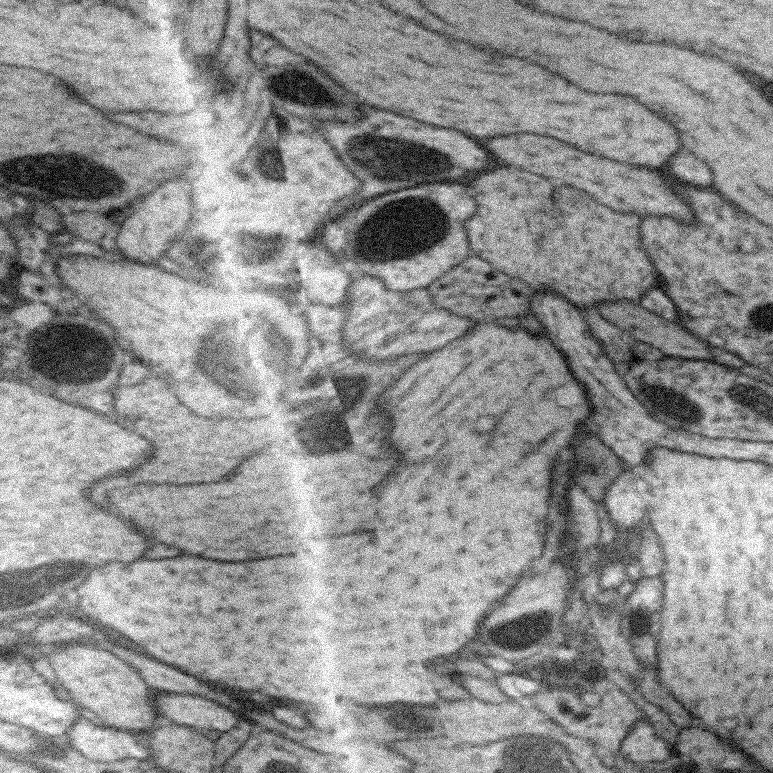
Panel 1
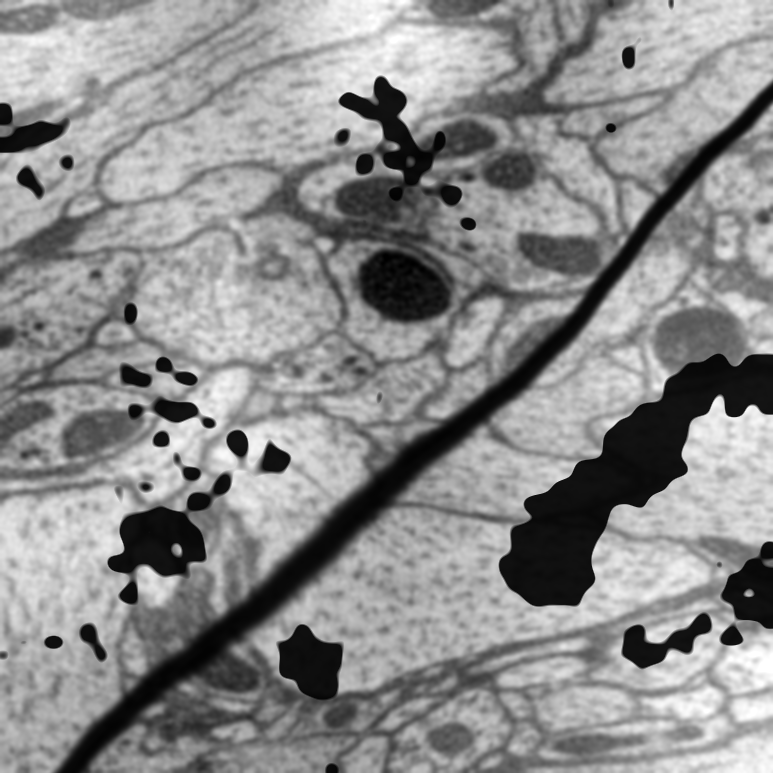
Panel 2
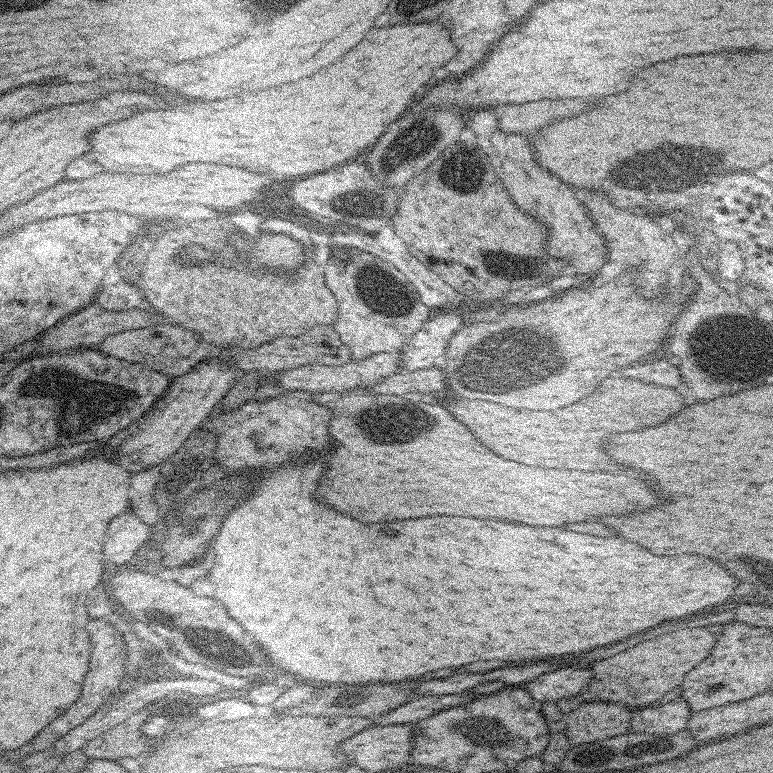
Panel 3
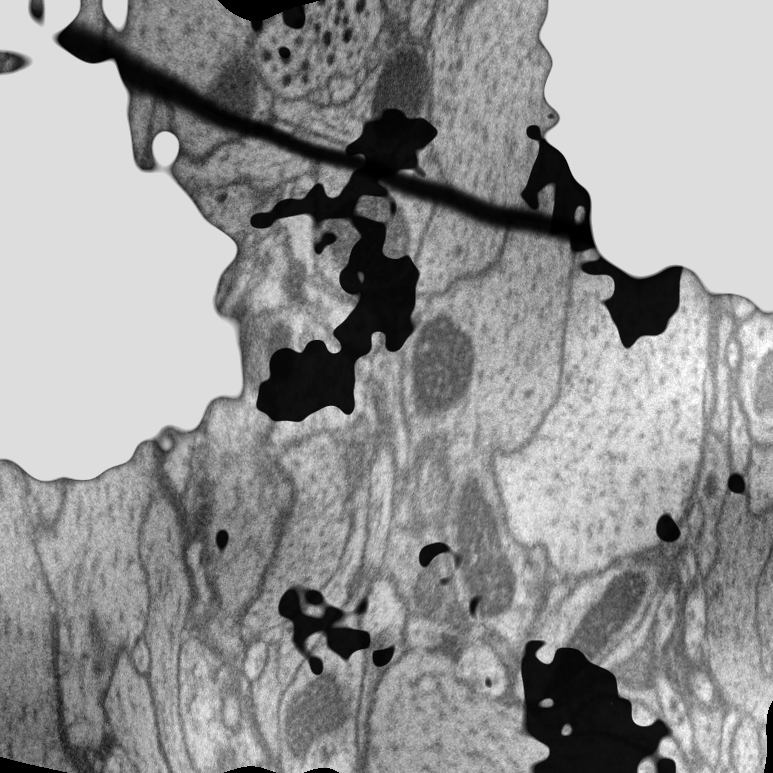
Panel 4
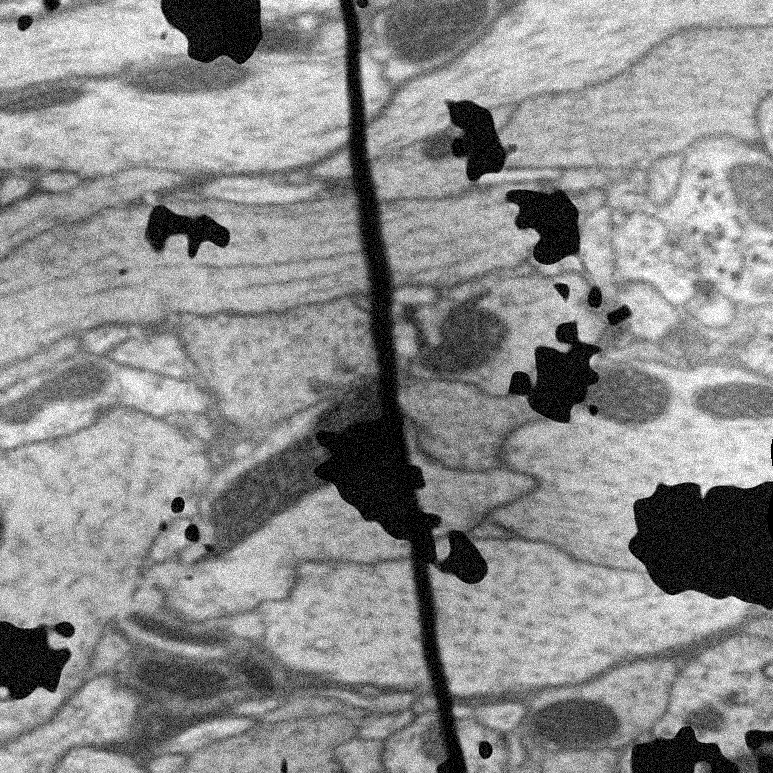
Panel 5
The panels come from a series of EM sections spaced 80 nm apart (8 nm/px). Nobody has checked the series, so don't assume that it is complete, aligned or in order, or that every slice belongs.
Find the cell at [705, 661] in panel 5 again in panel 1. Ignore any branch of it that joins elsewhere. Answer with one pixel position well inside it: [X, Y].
[3, 681]

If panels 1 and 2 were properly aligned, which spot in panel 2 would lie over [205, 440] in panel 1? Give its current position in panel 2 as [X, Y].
[546, 407]

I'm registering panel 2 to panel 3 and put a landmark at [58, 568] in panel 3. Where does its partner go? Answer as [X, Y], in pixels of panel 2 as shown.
[83, 605]

